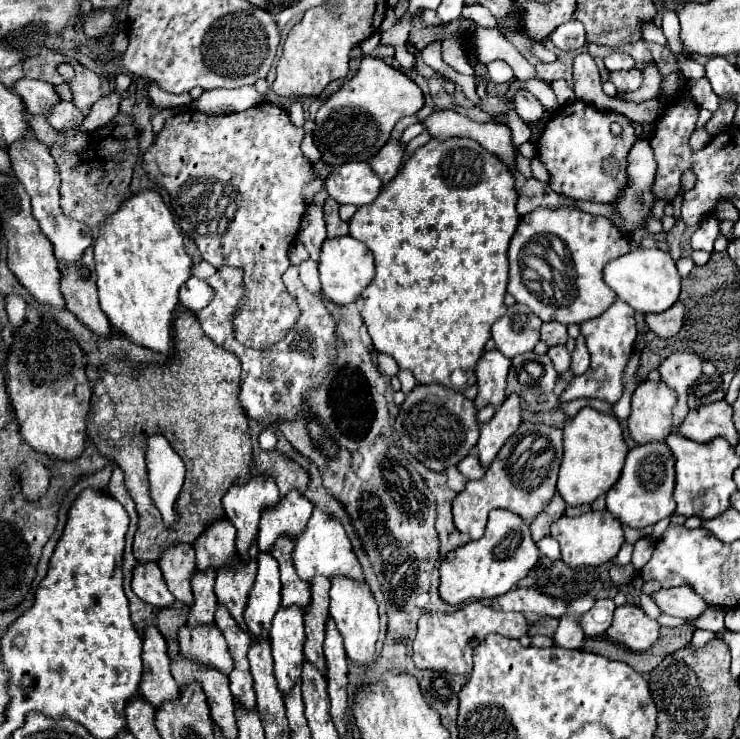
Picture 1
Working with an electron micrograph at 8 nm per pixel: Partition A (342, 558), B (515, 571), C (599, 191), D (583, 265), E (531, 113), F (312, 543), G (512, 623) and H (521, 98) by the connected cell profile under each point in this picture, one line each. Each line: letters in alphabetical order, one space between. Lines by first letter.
A F
B
C
D
E H
G

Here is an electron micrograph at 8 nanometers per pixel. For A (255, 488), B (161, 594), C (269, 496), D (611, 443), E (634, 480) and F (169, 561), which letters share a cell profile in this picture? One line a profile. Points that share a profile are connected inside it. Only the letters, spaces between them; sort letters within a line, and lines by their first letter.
A C
B
D
E
F

